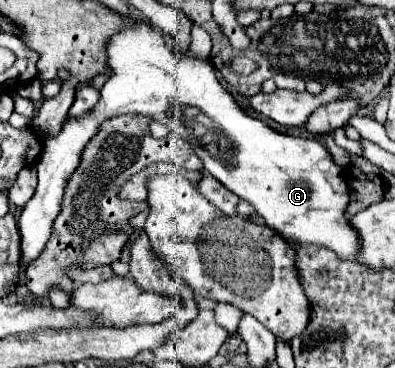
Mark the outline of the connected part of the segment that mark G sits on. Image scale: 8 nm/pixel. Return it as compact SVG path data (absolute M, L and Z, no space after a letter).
M142 21L136 29L124 29L118 35L110 39L108 45L108 65L114 75L104 83L100 91L100 101L90 109L88 113L80 117L72 117L54 139L46 139L44 151L38 159L38 189L34 197L24 205L24 211L20 215L18 227L22 233L22 265L28 267L38 255L42 253L46 241L52 233L52 223L56 215L60 213L62 205L62 193L66 187L66 181L70 179L70 173L78 167L80 155L86 147L86 143L94 137L100 123L108 117L116 117L120 113L138 113L146 115L150 119L156 119L160 123L166 123L174 135L186 137L200 161L204 163L204 169L216 177L226 189L236 193L240 199L254 205L254 209L264 217L266 225L278 231L282 237L298 241L298 243L316 243L326 249L332 249L342 259L356 259L358 255L358 233L350 227L346 219L346 205L348 205L348 187L342 177L342 169L334 163L332 155L326 151L326 147L314 139L308 137L294 137L294 135L282 135L274 129L270 129L260 119L248 117L234 97L218 83L216 71L210 63L200 61L196 57L180 57L174 47L168 47L168 41L164 35L158 33L158 29L150 27Z

